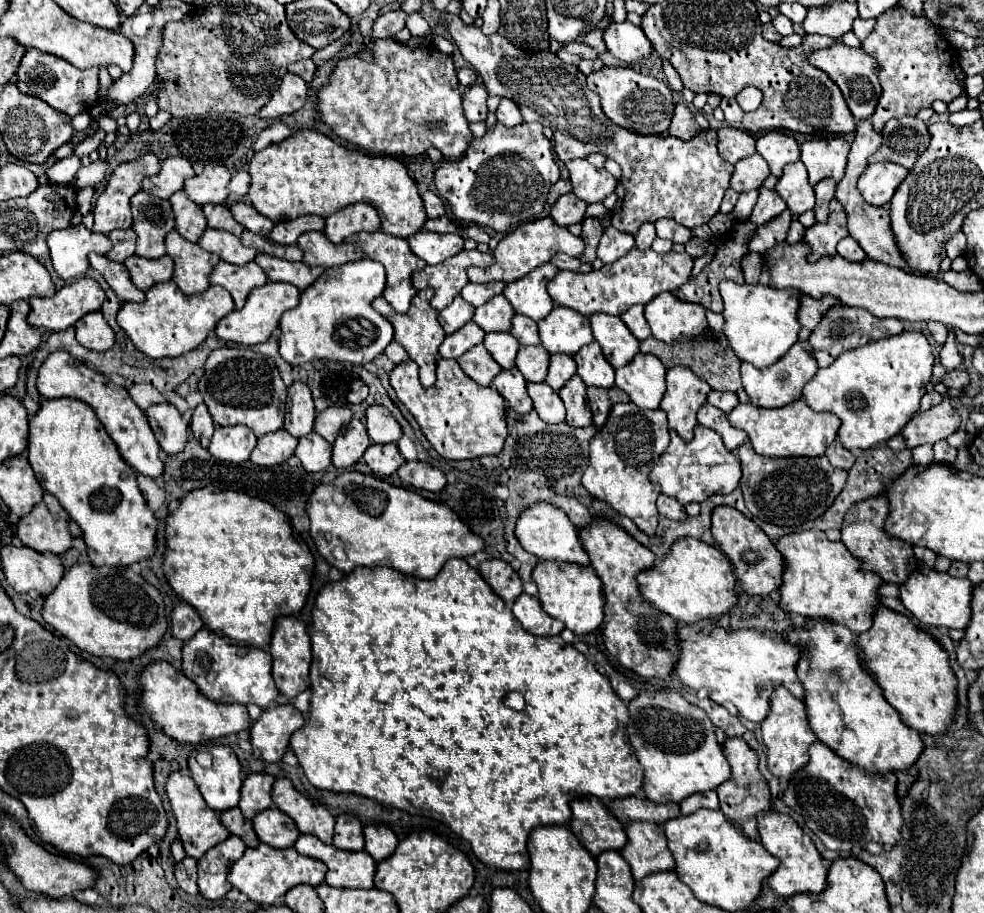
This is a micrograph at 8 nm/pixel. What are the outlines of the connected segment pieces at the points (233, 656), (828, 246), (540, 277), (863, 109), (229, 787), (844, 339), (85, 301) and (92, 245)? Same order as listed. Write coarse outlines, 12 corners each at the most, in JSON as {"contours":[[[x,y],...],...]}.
{"contours":[[[209,628],[185,642],[181,672],[205,698],[257,704],[279,694],[267,650]],[[833,198],[829,220],[807,228],[803,242],[811,254],[837,254],[849,236],[847,214]],[[553,264],[509,282],[503,296],[517,314],[535,322],[553,310],[547,282]],[[843,42],[809,54],[857,122],[873,116],[879,66]],[[207,746],[213,766],[189,756],[191,776],[209,808],[235,808],[241,766],[231,746]],[[837,306],[809,344],[819,368],[839,354],[903,332],[897,318]],[[91,278],[31,298],[27,322],[65,330],[105,302]],[[83,224],[51,232],[53,268],[63,280],[87,272],[89,252],[107,254],[107,236]]]}

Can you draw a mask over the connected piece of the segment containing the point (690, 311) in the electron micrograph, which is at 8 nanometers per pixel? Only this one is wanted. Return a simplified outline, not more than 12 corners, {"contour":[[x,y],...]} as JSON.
{"contour":[[671,292],[645,306],[653,338],[687,342],[707,328],[705,308]]}

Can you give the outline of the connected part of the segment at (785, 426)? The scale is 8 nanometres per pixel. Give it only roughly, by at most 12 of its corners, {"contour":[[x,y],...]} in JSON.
{"contour":[[803,398],[737,404],[729,422],[757,454],[823,456],[839,418]]}

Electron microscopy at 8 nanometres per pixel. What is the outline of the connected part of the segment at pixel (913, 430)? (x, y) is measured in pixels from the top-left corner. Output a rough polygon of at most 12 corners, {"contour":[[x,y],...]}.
{"contour":[[948,388],[941,404],[915,414],[901,430],[909,450],[935,444],[961,424]]}

